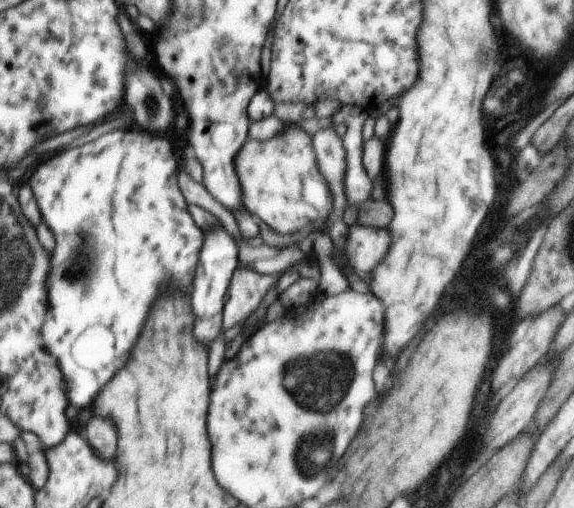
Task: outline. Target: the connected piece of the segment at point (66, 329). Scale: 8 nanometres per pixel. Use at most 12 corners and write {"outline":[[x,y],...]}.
{"outline":[[172,141],[44,161],[47,348],[88,407],[205,231]]}

